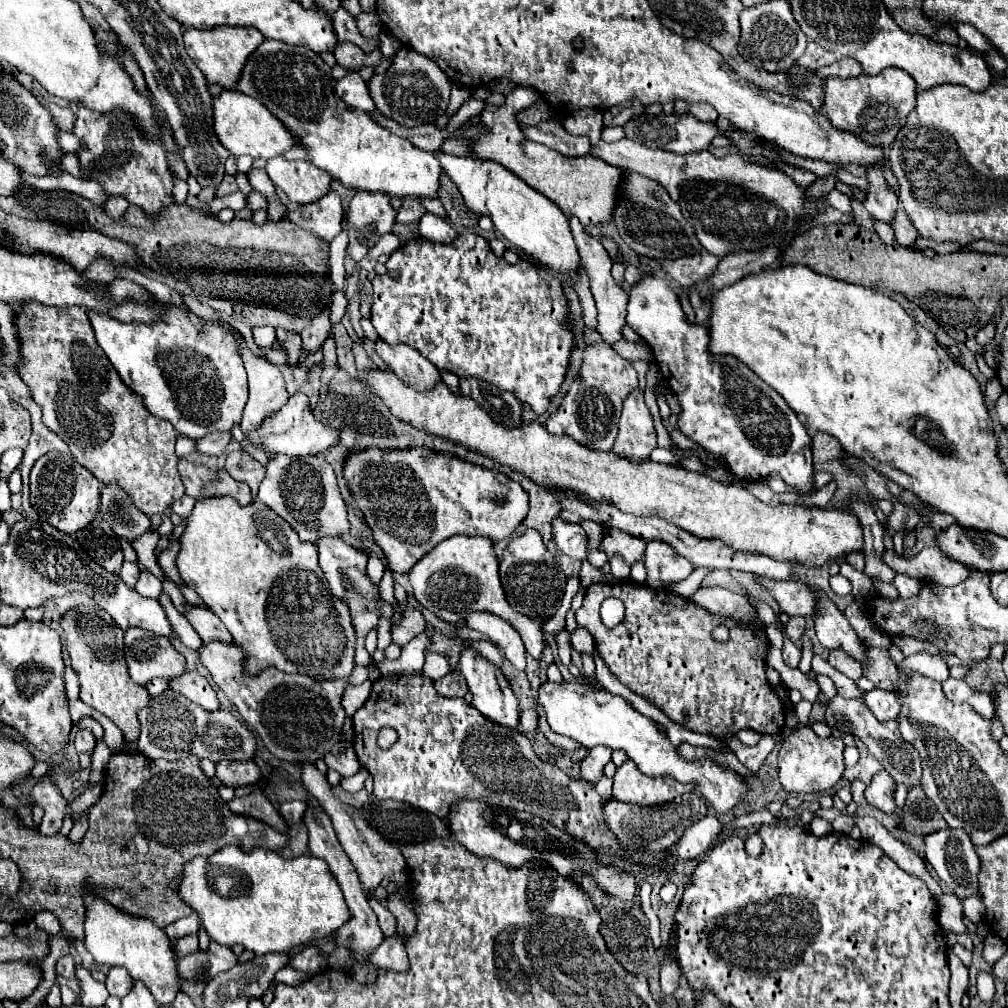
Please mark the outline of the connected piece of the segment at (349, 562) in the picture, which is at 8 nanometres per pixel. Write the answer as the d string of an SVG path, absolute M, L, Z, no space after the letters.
M323 538L317 542L319 548L319 566L323 574L327 576L331 594L339 600L343 600L347 606L351 606L351 622L357 634L357 648L355 648L355 664L357 666L367 666L369 664L369 654L365 650L365 636L369 630L377 628L381 610L379 610L379 586L371 582L367 576L367 560L369 556L359 552L357 548L345 544L341 538Z

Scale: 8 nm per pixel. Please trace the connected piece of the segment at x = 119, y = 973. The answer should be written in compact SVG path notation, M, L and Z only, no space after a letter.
M111 968L107 972L107 982L105 982L109 994L117 996L117 998L125 998L129 994L129 990L133 988L133 978L125 968Z

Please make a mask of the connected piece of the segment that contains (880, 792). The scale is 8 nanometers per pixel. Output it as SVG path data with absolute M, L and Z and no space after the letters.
M879 770L871 784L865 790L865 798L871 806L883 810L883 812L895 812L895 780L887 774L887 770Z

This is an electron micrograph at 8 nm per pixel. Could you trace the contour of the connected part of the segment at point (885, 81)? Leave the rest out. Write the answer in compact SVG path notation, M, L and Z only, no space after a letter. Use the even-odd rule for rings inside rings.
M887 68L877 76L861 74L857 78L827 78L825 80L825 114L841 128L855 132L865 142L889 146L903 128L909 112L915 108L917 84L905 70Z

